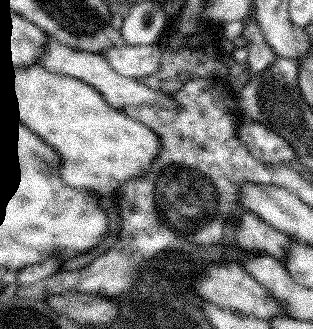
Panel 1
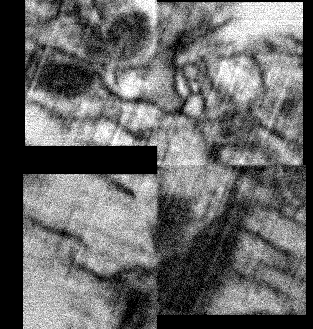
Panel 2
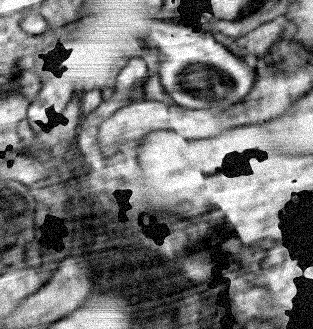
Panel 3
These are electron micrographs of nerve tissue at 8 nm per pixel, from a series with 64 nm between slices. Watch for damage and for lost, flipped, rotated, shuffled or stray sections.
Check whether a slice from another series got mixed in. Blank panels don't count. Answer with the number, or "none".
none

